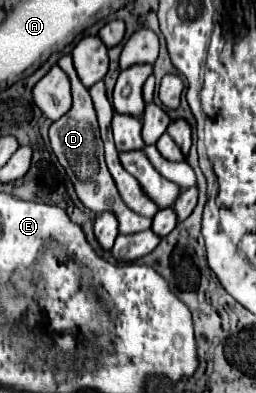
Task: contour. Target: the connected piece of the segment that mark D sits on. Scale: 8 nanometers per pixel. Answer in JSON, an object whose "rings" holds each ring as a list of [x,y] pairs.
{"rings":[[[62,56],[58,60],[58,66],[68,74],[70,84],[72,84],[72,108],[68,110],[66,116],[62,116],[60,120],[52,122],[48,136],[50,136],[50,146],[52,152],[56,154],[58,162],[62,164],[62,168],[66,170],[66,176],[70,178],[70,182],[76,188],[76,194],[80,198],[80,202],[84,204],[84,208],[92,210],[94,214],[102,214],[102,212],[112,212],[118,218],[118,232],[120,234],[136,234],[142,230],[148,230],[152,220],[144,218],[140,214],[136,214],[134,210],[130,210],[122,198],[118,196],[118,190],[114,186],[114,180],[110,178],[110,172],[106,168],[104,162],[104,146],[102,140],[98,136],[98,122],[96,122],[96,112],[94,112],[94,104],[92,98],[88,94],[88,88],[82,86],[82,82],[78,80],[74,66],[72,66],[72,58],[70,56]]]}

